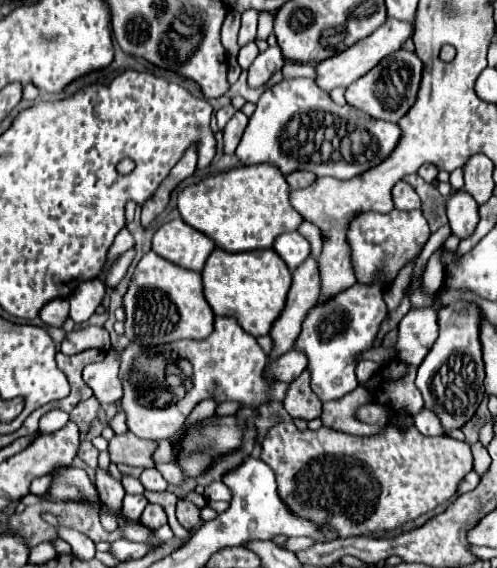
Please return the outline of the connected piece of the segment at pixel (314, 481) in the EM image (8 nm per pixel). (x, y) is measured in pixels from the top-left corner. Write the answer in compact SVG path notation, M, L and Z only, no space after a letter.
M281 422L267 432L261 446L261 460L275 472L279 496L293 512L313 518L313 522L333 526L341 538L363 536L377 530L395 530L397 526L415 520L447 502L457 492L459 482L467 472L473 470L473 456L467 442L459 442L451 436L423 436L415 426L409 430L385 426L385 430L375 438L357 438L325 428L299 432L291 422Z

